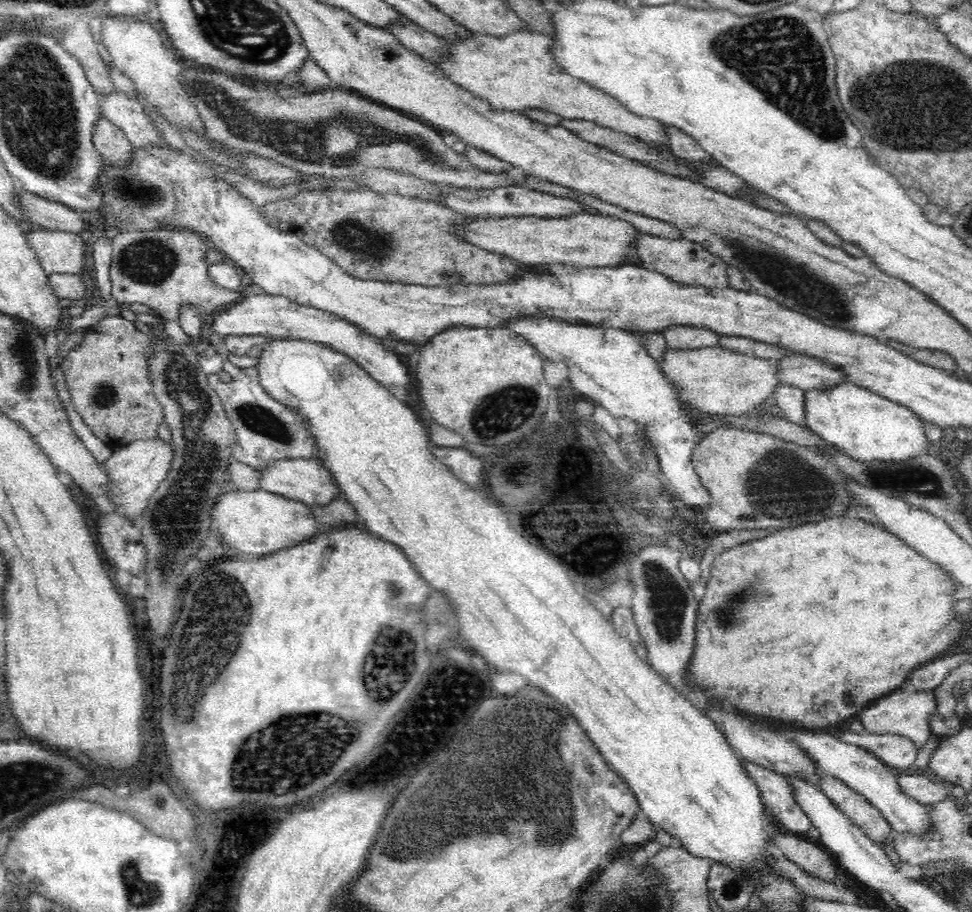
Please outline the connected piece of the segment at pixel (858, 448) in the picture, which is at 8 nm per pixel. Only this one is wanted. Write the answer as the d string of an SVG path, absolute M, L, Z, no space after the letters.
M850 381L834 388L810 390L780 385L772 395L786 419L810 429L838 452L862 463L902 462L934 452L935 446L928 442L922 420L912 409Z

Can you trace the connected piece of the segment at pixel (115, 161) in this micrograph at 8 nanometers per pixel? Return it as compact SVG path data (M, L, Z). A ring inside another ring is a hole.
M105 116L94 128L93 142L108 165L128 166L132 162L133 145L112 121Z

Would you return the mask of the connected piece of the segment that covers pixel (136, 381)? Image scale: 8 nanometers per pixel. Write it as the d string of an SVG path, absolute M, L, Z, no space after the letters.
M117 314L104 317L94 326L90 326L88 334L84 334L82 339L83 342L75 347L75 350L68 351L61 364L65 385L69 390L75 410L82 416L93 434L113 450L134 441L156 438L158 426L165 420L165 416L163 406L154 394L152 382L150 382L148 356L154 354L150 336L136 329L134 322Z

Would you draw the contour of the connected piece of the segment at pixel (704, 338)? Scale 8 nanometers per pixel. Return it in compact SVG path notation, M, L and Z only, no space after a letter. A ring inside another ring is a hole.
M670 325L662 331L670 350L698 350L718 346L719 335L708 328Z

